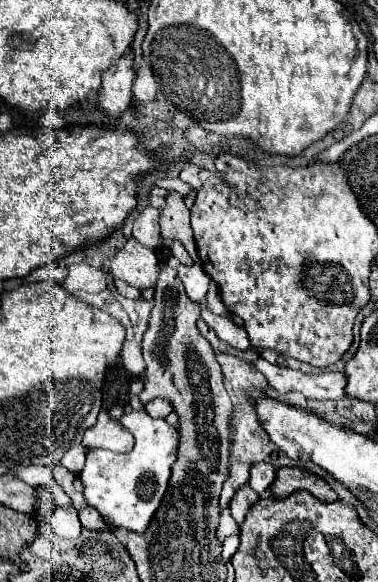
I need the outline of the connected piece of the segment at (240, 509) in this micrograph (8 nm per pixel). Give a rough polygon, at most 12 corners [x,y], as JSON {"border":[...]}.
{"border":[[248,484],[234,494],[230,512],[236,524],[244,522],[252,504],[260,500]]}

